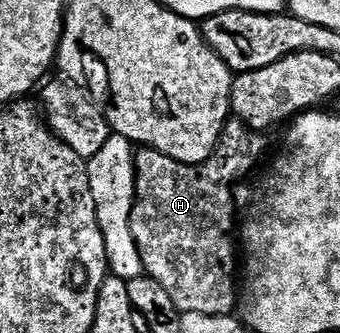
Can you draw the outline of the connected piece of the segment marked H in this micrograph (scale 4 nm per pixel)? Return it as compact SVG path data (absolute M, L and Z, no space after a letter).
M228 119L223 133L219 139L219 145L215 148L215 153L203 164L178 164L173 158L163 156L151 148L140 147L135 154L135 205L131 211L131 233L133 242L139 251L139 257L143 263L143 270L146 275L152 276L161 286L165 286L165 291L169 298L173 298L173 306L177 306L179 313L189 314L221 314L222 316L232 315L237 308L237 236L231 231L237 228L237 209L235 207L235 187L240 182L248 179L247 175L259 164L259 159L267 152L268 137L261 132L254 132L249 126L245 126L239 120Z

